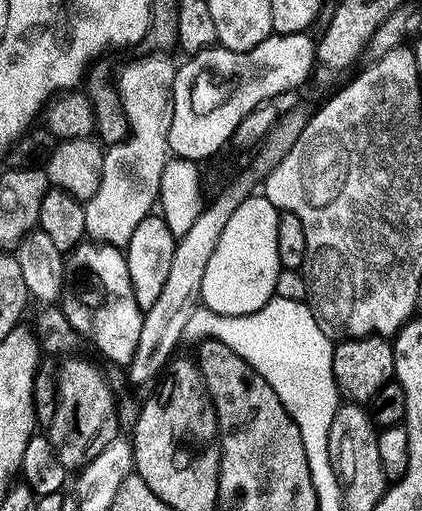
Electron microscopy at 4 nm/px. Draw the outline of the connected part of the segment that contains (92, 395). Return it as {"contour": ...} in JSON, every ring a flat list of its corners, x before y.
{"contour":[[82,355,69,356,61,360,60,378,56,381,56,397,68,403,76,402,76,417,80,420,80,429,51,430,52,446,70,471,79,471,91,463,94,455,99,455,110,447,112,441,121,436,122,426,117,413,118,397,112,394,104,373,92,361,86,361]]}

